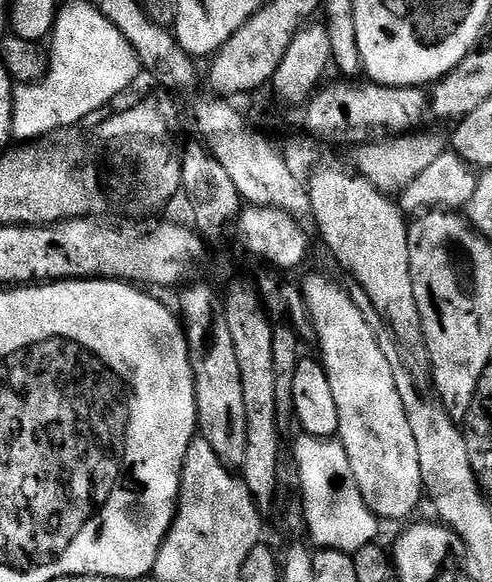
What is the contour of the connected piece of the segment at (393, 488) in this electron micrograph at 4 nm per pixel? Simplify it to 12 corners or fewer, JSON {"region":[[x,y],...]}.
{"region":[[301,284],[337,441],[380,520],[424,502],[417,440],[376,328]]}

